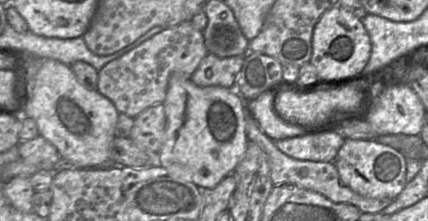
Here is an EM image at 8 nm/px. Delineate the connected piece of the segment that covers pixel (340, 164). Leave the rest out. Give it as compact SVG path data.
M345 139L333 163L341 182L366 198L395 199L407 184L405 156L398 150L377 142L376 139Z

